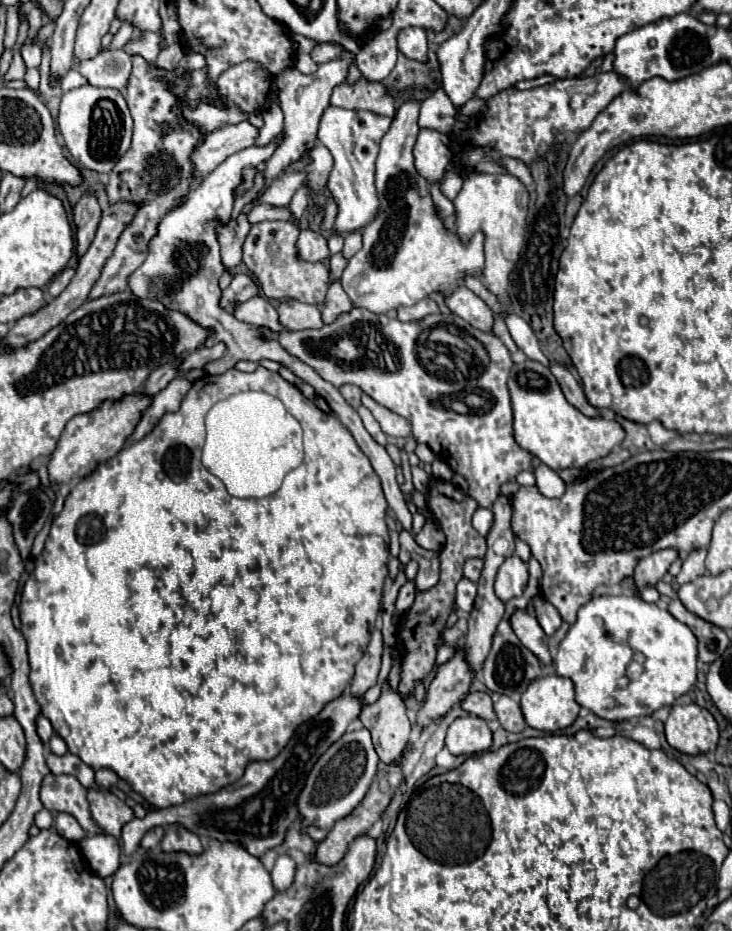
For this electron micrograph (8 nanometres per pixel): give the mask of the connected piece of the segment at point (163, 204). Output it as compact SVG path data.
M131 55L131 59L133 71L123 95L133 115L133 141L109 173L107 195L109 203L129 201L137 203L141 211L137 211L133 223L125 227L113 255L105 261L101 277L91 289L91 299L127 289L127 277L145 261L145 255L149 253L149 239L157 233L161 215L165 215L165 211L173 211L173 207L189 195L193 187L193 183L189 183L189 175L193 175L189 155L193 155L193 147L197 147L197 143L201 143L207 135L199 127L193 127L193 123L185 123L185 119L181 119L177 107L179 99L173 95L177 73L159 69L147 63L141 55Z

